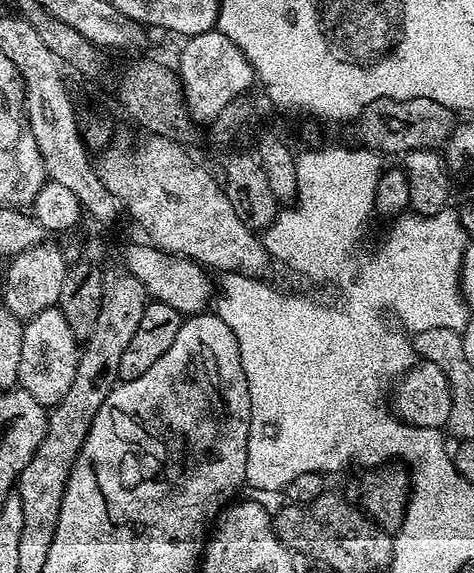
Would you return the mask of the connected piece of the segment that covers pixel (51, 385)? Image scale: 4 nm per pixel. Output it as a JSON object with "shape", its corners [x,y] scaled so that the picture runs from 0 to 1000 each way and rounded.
{"shape":[[[122,534],[99,538],[55,558],[44,595],[44,644],[40,646],[40,668],[46,681],[65,688],[93,710],[101,714],[114,710],[129,700],[129,693],[137,693],[137,686],[146,686],[146,672],[154,672],[167,616],[160,588],[146,574],[146,564],[137,560]]]}

